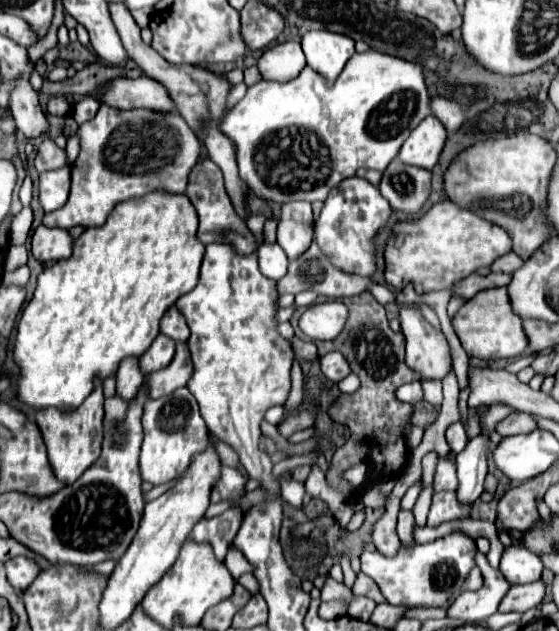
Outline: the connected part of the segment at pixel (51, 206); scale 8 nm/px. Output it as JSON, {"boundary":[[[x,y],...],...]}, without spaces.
{"boundary":[[[69,166],[39,176],[39,202],[45,212],[61,208],[69,198]]]}

